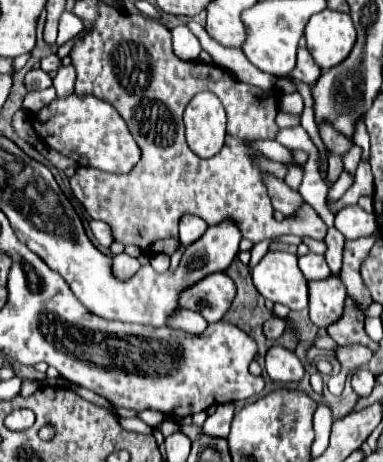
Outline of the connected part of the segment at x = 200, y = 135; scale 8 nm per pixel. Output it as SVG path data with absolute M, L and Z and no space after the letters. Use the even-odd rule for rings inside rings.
M212 92L196 94L186 112L186 140L194 154L210 158L220 152L226 134L226 114L222 102Z

